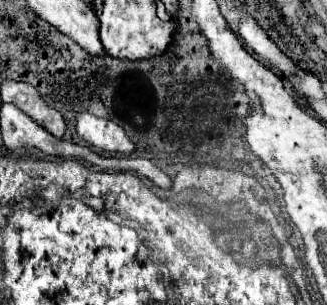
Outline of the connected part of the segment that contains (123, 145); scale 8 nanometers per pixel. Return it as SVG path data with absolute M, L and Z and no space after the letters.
M91 113L77 115L77 133L91 145L103 151L117 151L117 153L133 153L135 145L127 137L125 129L111 119L101 119Z

